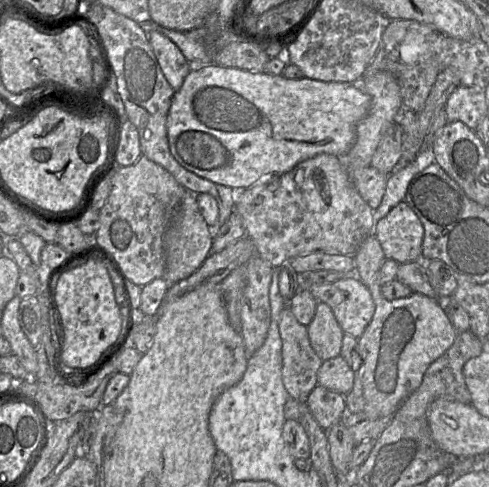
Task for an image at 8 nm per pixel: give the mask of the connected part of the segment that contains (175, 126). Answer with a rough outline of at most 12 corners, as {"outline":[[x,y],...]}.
{"outline":[[192,65],[166,127],[185,169],[239,192],[343,158],[357,82]]}

